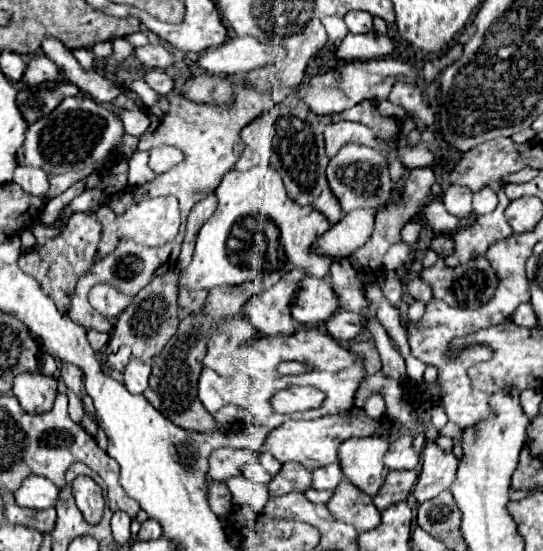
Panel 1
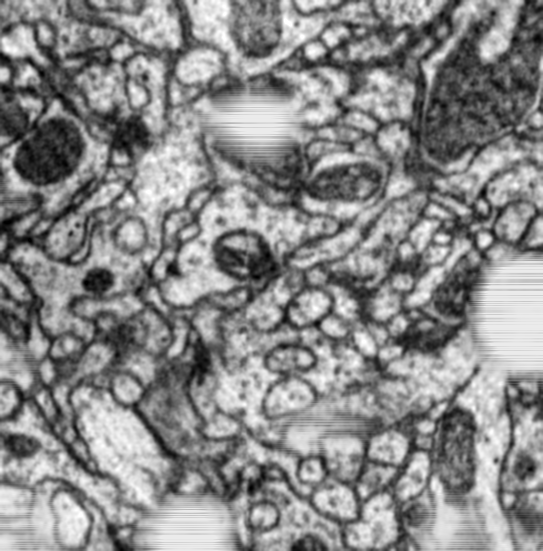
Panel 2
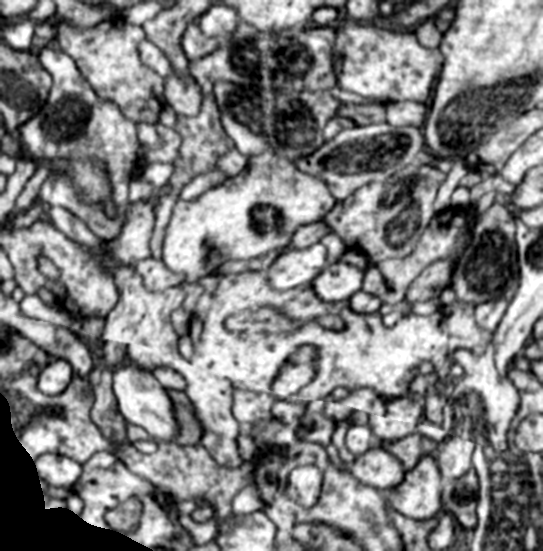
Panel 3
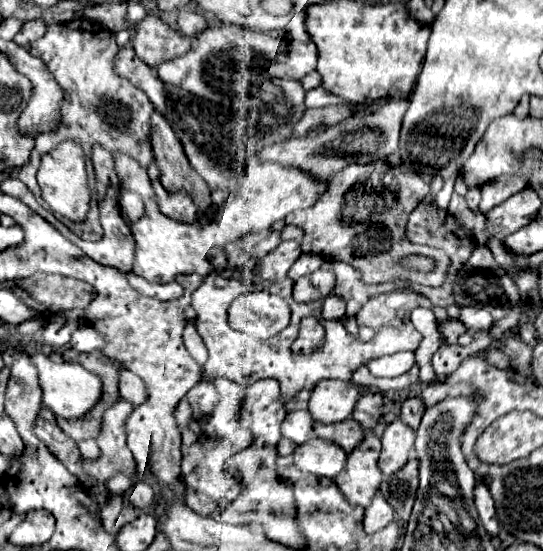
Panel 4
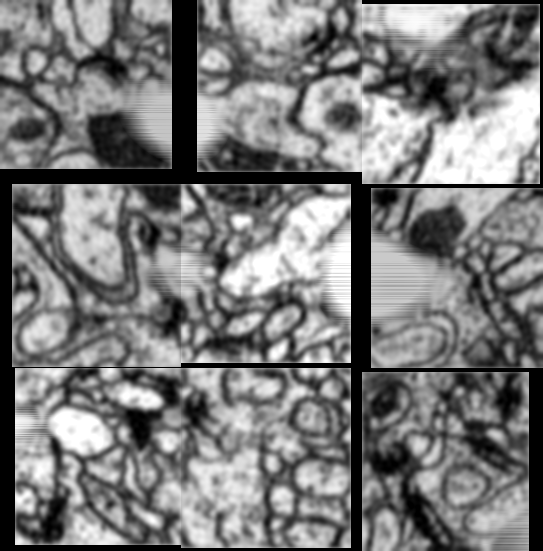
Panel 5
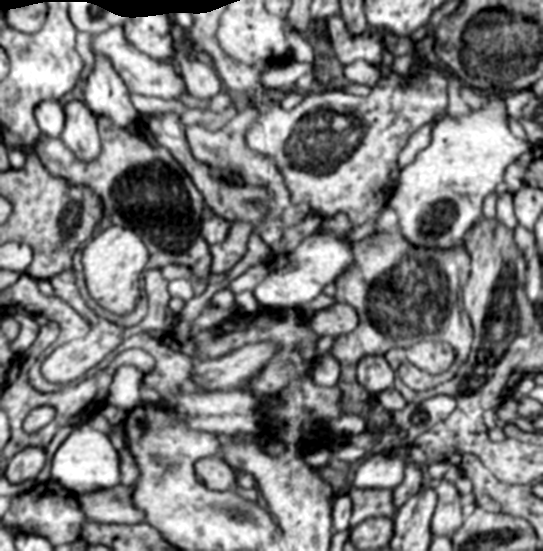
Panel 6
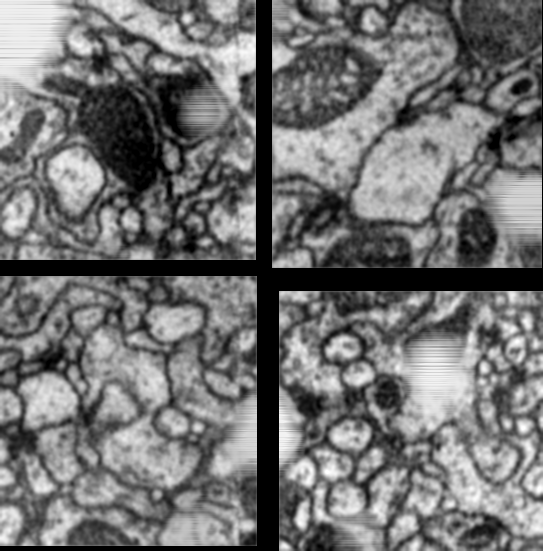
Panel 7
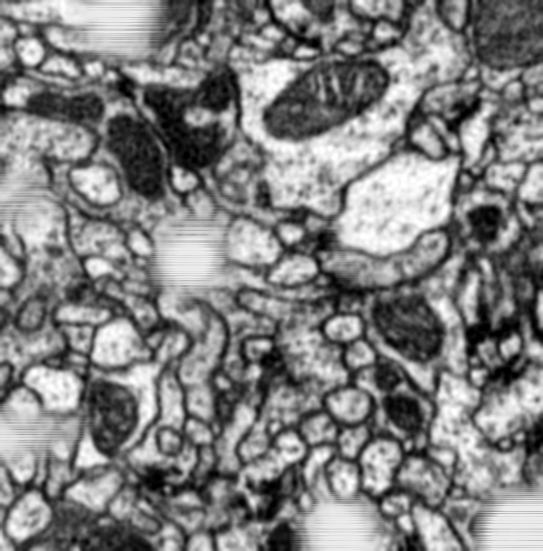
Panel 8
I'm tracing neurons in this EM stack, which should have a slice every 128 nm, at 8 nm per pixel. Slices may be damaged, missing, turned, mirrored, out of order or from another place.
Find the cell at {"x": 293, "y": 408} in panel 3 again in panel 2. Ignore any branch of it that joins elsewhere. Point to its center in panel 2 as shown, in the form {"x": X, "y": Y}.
{"x": 248, "y": 451}

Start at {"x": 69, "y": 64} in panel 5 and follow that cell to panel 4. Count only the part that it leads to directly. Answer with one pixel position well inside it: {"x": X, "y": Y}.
{"x": 32, "y": 31}

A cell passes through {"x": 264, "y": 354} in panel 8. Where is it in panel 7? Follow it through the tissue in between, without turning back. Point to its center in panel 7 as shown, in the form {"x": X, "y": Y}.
{"x": 244, "y": 344}

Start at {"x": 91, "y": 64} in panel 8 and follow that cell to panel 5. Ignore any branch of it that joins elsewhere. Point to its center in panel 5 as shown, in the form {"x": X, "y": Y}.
{"x": 94, "y": 7}

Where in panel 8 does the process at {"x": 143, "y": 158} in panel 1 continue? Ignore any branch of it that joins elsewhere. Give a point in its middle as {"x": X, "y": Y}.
{"x": 137, "y": 240}

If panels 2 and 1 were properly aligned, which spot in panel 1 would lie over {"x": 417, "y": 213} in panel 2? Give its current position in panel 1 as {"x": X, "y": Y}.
{"x": 420, "y": 206}

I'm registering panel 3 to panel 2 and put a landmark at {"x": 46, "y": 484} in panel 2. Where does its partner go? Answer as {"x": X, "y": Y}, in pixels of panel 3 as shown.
{"x": 93, "y": 456}

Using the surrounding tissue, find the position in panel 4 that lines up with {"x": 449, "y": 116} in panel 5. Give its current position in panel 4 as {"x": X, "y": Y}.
{"x": 445, "y": 31}

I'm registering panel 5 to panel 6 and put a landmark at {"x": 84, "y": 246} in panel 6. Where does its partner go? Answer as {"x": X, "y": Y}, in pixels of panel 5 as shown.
{"x": 48, "y": 163}

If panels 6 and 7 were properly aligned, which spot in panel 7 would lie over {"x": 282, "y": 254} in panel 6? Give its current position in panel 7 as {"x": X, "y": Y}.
{"x": 239, "y": 188}

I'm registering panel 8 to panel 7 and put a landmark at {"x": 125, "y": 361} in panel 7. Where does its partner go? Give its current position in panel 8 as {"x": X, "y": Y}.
{"x": 135, "y": 362}

